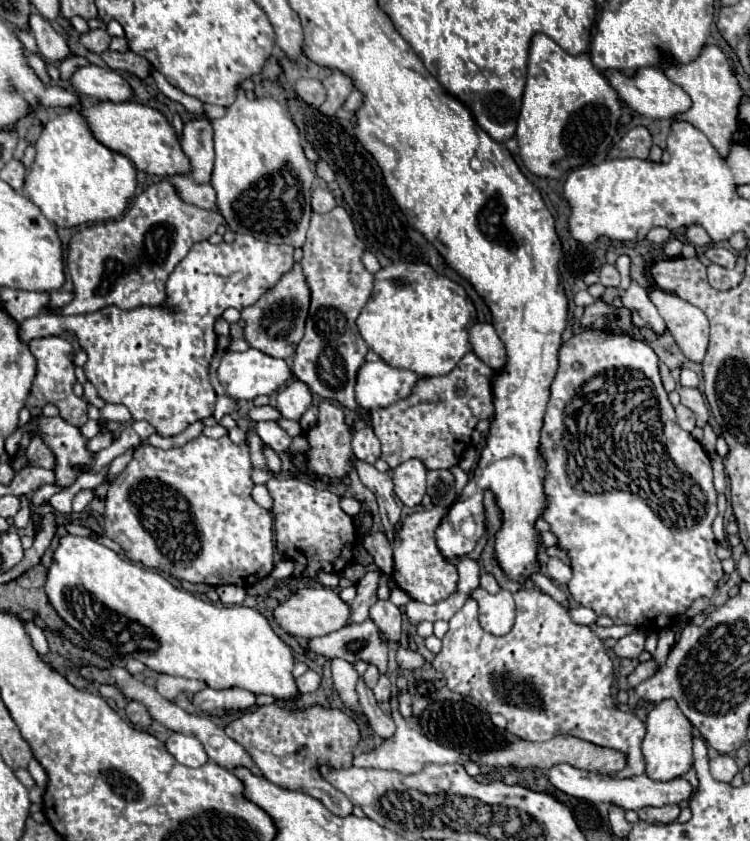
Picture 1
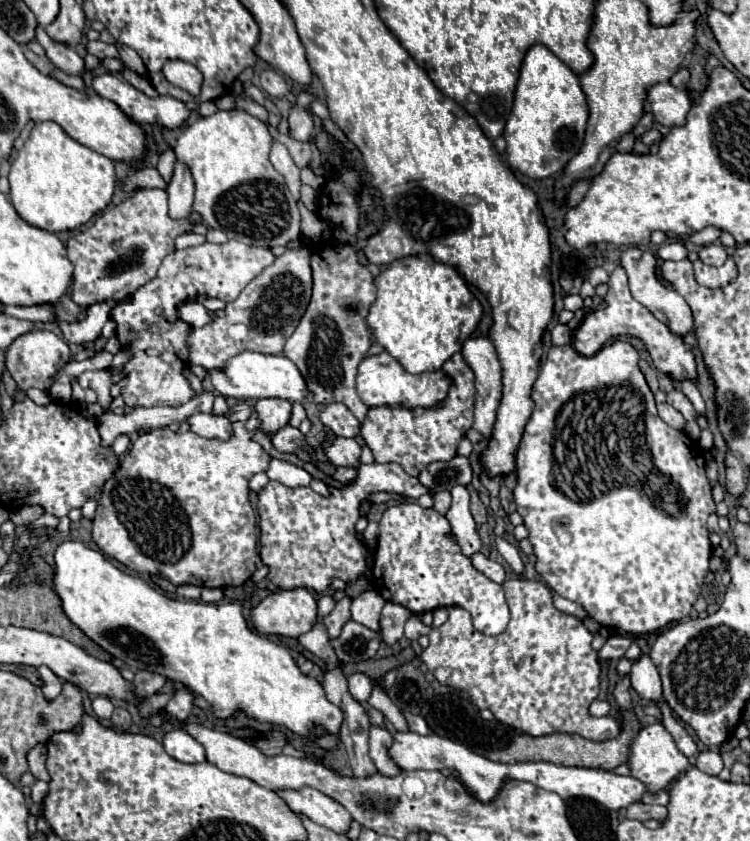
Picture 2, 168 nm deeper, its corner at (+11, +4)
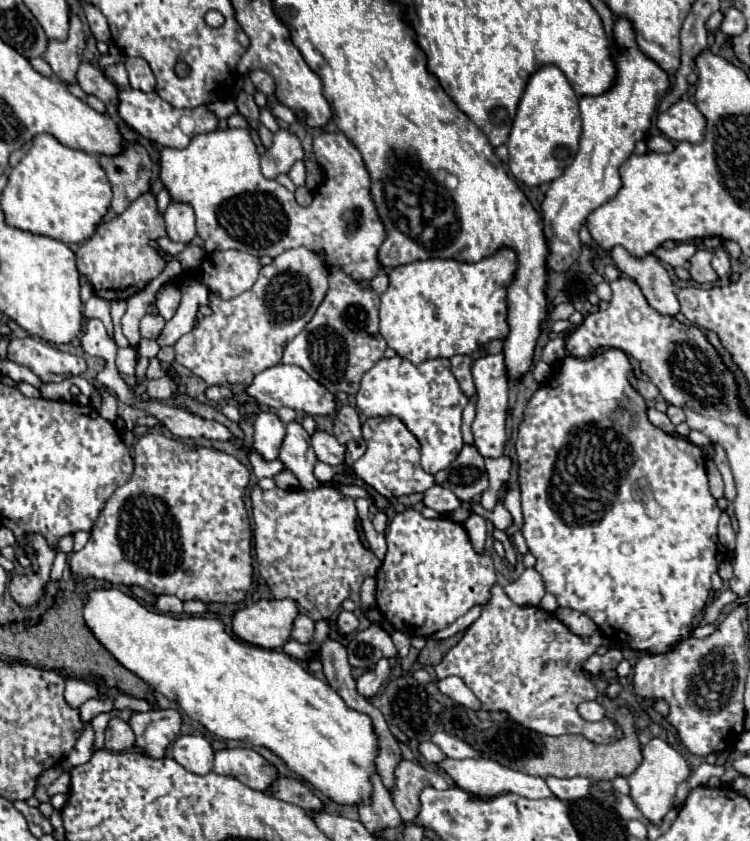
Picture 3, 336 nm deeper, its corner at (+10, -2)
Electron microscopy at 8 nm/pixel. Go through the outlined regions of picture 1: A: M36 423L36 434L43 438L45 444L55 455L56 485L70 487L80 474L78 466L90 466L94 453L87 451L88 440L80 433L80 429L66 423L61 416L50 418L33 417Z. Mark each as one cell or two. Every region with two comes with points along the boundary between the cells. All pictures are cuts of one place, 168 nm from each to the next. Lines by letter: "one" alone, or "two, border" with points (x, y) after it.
A: one

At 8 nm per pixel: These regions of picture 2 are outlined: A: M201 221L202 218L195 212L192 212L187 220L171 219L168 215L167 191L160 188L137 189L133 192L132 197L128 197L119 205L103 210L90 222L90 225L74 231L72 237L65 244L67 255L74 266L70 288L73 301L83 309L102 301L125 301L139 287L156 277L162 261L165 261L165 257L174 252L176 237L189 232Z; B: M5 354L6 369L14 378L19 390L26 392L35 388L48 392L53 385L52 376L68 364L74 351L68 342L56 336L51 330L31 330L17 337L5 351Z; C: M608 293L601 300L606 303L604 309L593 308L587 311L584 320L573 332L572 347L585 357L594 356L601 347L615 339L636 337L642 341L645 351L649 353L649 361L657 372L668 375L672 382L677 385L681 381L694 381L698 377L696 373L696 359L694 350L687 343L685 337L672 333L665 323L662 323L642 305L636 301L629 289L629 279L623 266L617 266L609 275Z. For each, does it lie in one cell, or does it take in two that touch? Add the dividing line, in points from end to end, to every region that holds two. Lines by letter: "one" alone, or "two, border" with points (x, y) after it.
A: one
B: one
C: one

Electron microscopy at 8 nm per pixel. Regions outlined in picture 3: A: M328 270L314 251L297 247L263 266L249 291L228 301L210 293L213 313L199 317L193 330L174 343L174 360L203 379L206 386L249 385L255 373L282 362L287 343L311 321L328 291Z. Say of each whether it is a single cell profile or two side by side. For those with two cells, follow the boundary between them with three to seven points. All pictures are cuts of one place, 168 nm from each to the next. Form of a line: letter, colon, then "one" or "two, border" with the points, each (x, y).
A: one

